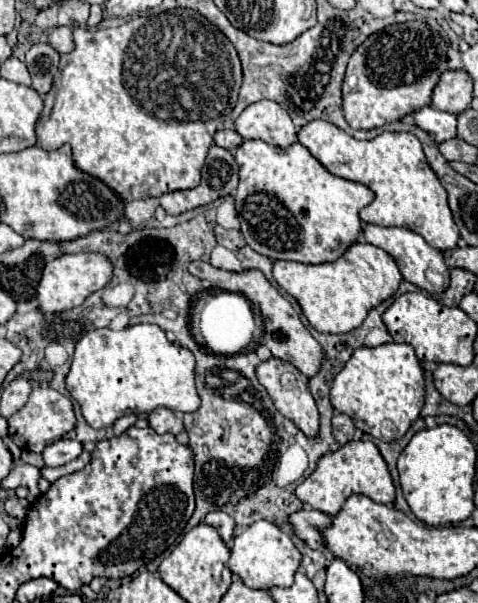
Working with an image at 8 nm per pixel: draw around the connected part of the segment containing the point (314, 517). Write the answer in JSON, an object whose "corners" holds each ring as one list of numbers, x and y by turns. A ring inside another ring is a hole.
{"corners":[[302,507,298,513,290,515,290,523,294,527,294,533,306,541,312,549,322,551,324,549,324,537,320,529,326,529,332,525,332,517,326,513,320,513,312,507]]}

